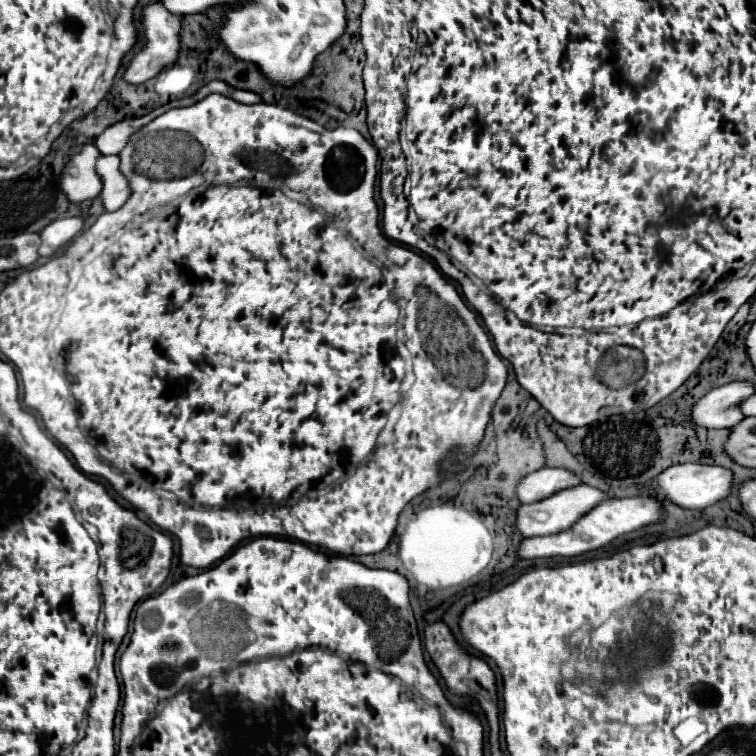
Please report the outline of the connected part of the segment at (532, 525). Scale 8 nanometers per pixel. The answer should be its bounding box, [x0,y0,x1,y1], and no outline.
[515,486,607,536]

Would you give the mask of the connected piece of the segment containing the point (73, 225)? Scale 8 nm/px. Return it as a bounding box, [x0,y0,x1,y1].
[39,218,83,256]

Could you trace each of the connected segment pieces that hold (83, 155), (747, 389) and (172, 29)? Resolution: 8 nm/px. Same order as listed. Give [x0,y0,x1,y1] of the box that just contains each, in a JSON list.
[[61,144,101,202],[691,382,753,428],[123,4,181,84]]

